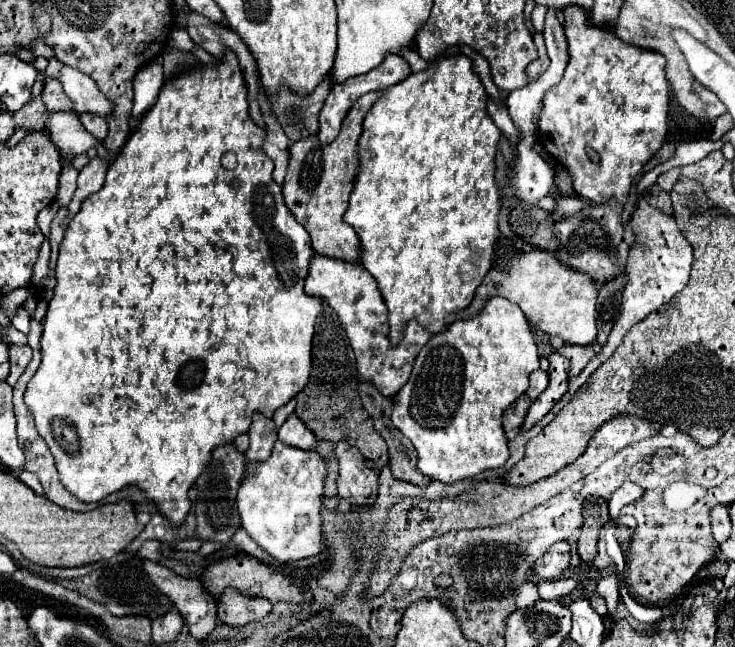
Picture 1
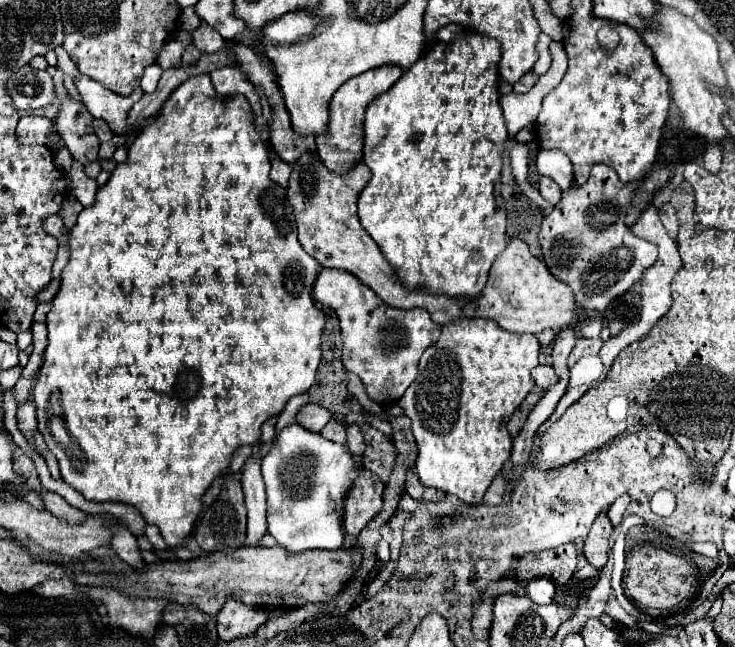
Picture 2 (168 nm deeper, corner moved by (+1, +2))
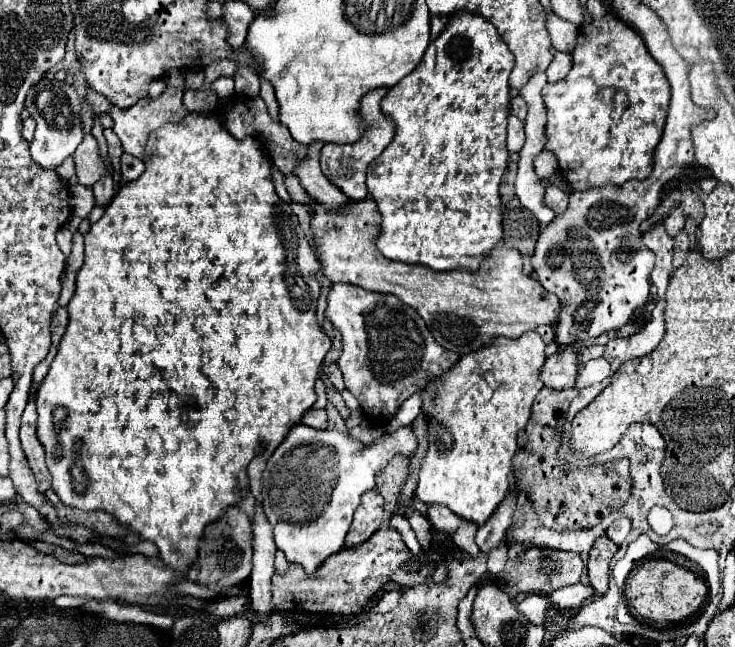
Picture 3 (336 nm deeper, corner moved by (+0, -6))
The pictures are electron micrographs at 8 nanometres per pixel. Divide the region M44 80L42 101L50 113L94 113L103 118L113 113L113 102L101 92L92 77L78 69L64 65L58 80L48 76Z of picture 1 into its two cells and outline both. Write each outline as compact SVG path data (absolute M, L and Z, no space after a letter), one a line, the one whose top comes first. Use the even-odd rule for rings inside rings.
M64 65L58 80L67 97L73 101L76 114L94 113L99 117L108 118L113 113L113 102L107 99L92 77L86 73Z
M48 76L44 80L42 101L45 103L45 107L47 107L46 111L50 111L50 113L75 112L73 101L67 97L61 82Z

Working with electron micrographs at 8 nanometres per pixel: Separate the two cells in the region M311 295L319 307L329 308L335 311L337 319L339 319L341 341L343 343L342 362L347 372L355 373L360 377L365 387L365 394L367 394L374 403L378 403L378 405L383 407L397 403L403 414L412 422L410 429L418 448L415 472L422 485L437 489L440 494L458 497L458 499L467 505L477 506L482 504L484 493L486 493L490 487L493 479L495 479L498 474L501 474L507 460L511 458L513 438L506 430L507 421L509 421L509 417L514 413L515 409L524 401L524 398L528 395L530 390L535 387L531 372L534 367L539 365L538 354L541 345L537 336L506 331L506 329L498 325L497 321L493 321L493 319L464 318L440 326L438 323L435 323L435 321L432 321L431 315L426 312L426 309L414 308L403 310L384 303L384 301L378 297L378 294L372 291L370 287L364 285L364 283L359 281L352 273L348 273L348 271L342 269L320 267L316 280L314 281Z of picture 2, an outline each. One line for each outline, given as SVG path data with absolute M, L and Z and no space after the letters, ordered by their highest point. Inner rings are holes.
M320 267L311 295L319 307L335 311L339 319L343 343L342 362L347 372L355 373L360 377L365 387L365 394L374 403L388 407L398 402L406 389L415 381L422 354L439 338L441 326L432 321L426 309L403 310L384 303L370 287L364 285L352 273L342 269Z
M464 318L441 326L439 338L422 354L415 381L396 402L412 422L418 448L415 472L422 485L458 497L467 505L483 503L484 493L511 458L513 438L506 430L507 421L535 387L531 372L539 365L540 349L537 336L506 331L493 319Z

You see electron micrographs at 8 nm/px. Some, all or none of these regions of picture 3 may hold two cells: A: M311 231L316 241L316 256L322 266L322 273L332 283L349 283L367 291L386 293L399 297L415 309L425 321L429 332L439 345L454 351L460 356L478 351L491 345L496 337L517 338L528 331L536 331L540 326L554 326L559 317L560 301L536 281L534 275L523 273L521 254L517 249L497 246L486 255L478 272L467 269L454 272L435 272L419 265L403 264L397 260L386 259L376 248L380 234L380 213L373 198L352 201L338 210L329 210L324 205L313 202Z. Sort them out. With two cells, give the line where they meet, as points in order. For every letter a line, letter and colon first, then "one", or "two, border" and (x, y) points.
A: one

